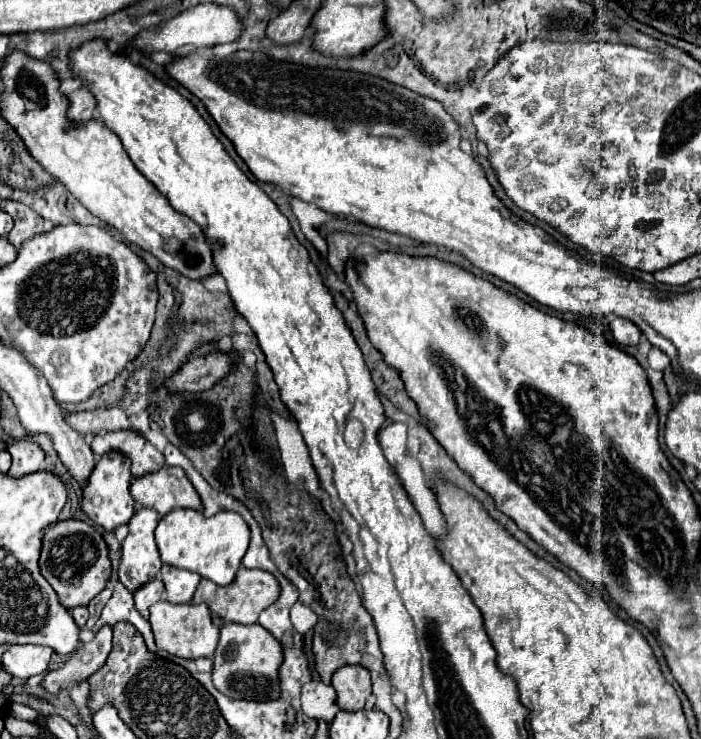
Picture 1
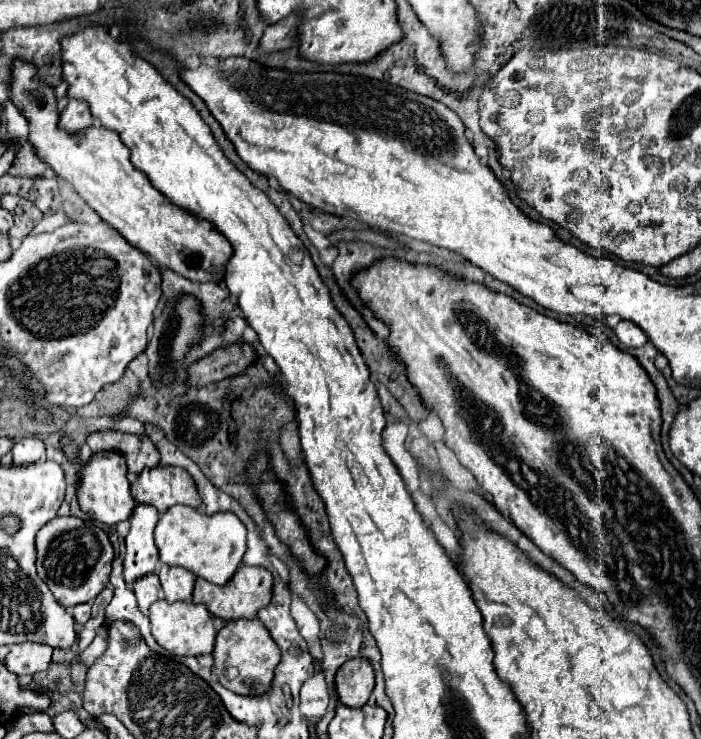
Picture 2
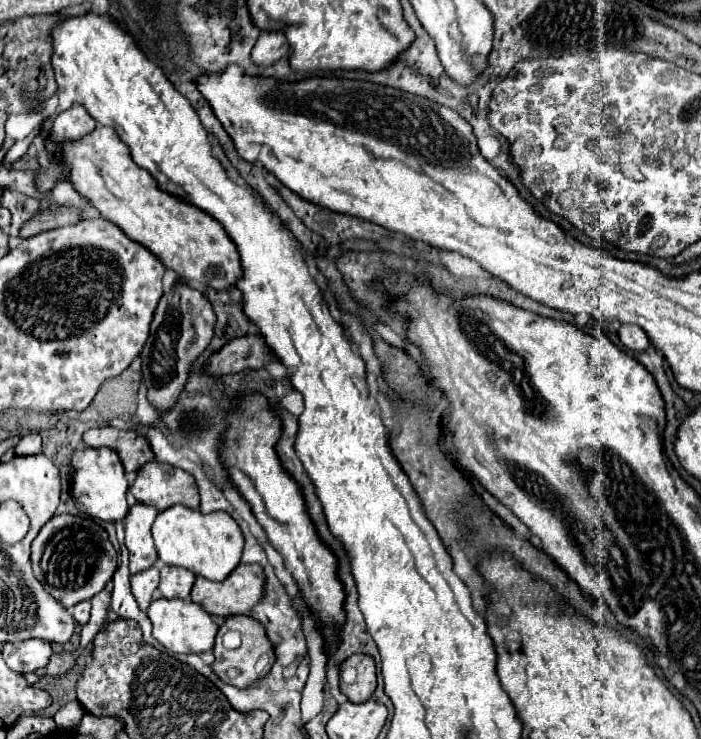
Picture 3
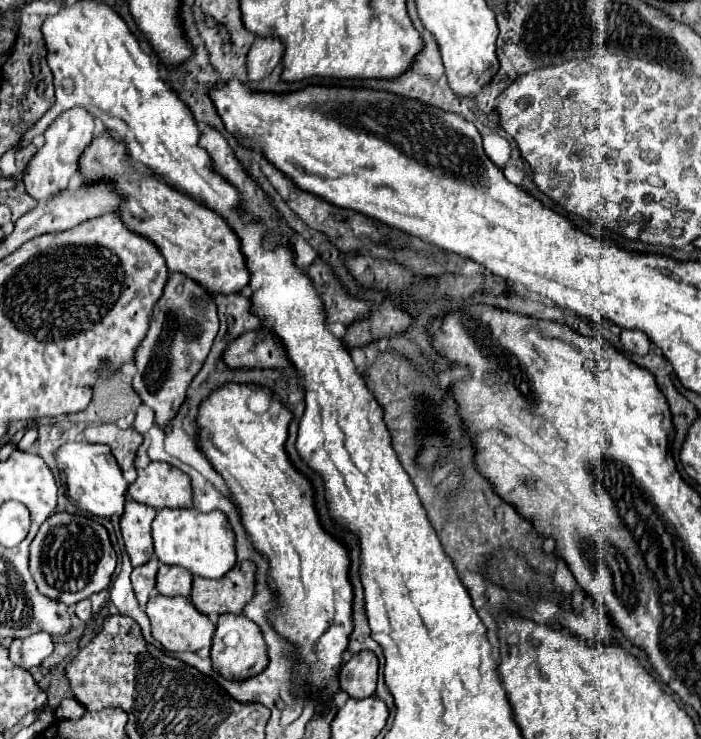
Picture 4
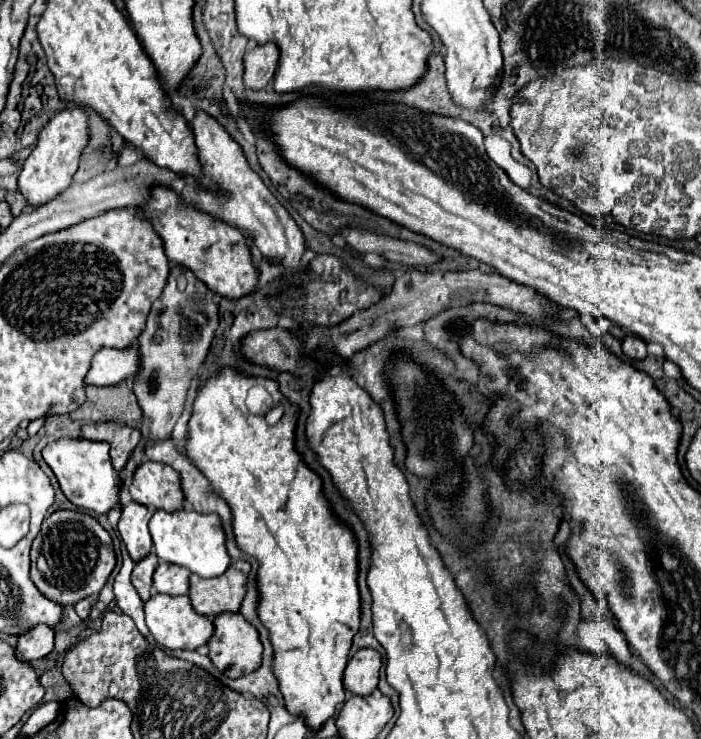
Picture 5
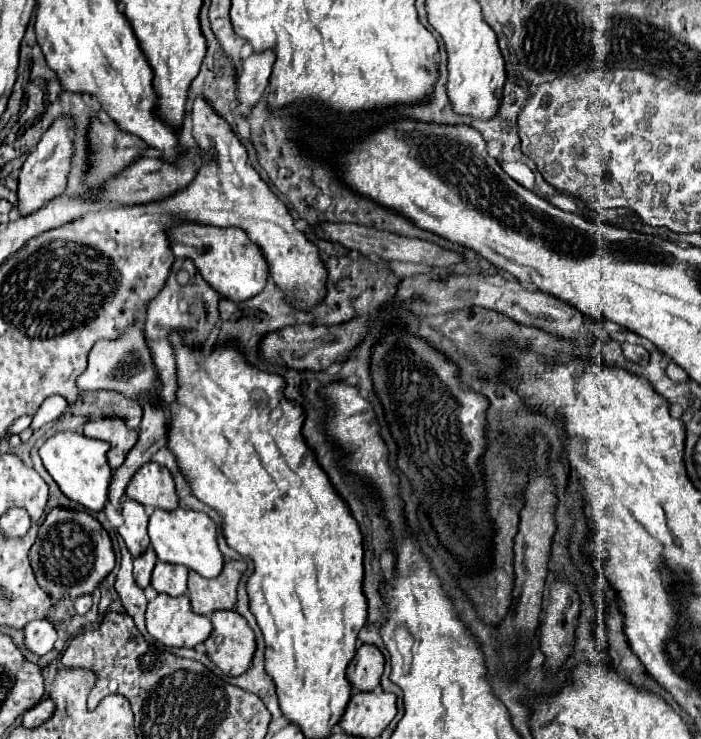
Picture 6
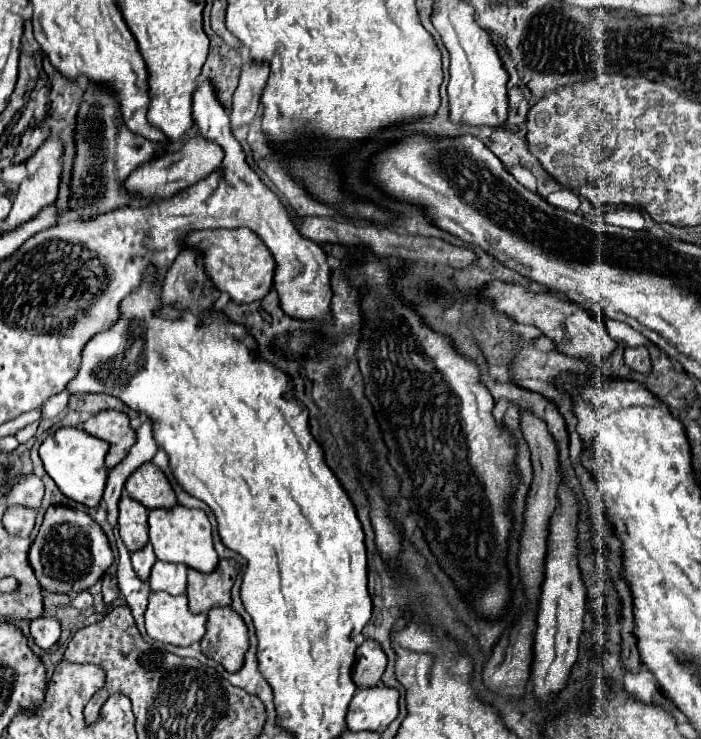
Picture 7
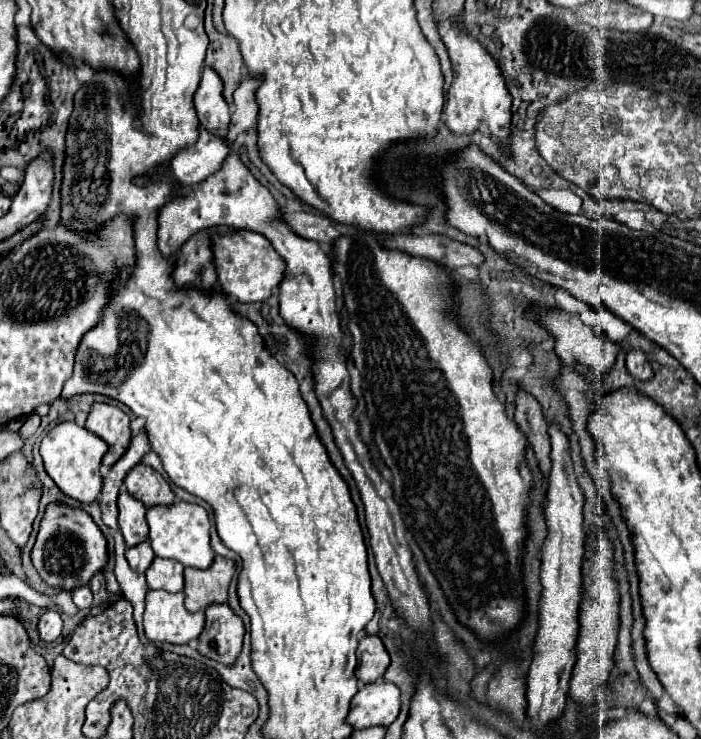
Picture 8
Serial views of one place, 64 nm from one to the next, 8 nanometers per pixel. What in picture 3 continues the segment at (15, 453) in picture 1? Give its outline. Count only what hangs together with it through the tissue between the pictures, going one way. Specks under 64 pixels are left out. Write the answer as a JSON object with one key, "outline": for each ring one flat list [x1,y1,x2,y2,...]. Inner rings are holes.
{"outline":[[28,432,22,436,22,440,16,444,16,454,18,456,28,456,28,454,38,454,40,452,40,434,38,432]]}

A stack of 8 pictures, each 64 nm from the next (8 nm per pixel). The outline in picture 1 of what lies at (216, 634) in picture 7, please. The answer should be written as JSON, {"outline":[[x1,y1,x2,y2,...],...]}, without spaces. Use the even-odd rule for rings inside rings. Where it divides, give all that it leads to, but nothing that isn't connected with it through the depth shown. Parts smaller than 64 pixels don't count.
{"outline":[[224,624,214,652,214,686,230,698,274,700,278,698,278,668,282,664,280,642,260,624],[240,674,240,676,236,676]]}

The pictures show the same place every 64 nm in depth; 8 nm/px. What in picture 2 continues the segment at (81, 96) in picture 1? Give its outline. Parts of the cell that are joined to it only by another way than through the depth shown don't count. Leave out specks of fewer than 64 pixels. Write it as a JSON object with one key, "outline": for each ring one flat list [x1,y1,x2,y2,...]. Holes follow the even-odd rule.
{"outline":[[68,100,66,108,60,112,60,124,58,128,70,132,70,134,78,134,86,128,90,128,94,124,94,118,88,110,86,102,80,100]]}

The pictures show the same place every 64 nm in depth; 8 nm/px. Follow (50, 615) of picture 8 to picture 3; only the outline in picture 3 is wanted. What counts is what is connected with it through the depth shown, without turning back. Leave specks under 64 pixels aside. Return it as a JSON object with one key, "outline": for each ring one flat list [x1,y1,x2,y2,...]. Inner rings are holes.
{"outline":[[24,640,24,642,12,642,6,644,2,650,2,656,6,664,16,672,34,672,48,664,52,656,52,646,48,640]]}

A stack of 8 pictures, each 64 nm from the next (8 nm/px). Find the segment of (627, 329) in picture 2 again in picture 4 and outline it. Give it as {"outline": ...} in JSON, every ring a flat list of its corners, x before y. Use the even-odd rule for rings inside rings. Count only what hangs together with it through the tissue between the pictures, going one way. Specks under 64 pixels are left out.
{"outline":[[624,330,620,334,620,340,622,340,624,350,632,356,646,356,648,346,650,346,650,340,646,336,642,336,642,332,638,332,638,330]]}

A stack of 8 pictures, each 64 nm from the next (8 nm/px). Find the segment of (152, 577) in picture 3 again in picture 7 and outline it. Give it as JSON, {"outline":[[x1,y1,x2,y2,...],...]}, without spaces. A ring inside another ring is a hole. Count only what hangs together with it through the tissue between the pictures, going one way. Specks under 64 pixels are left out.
{"outline":[[146,544,144,548,132,552,130,558,132,558,132,566,134,566,134,572,138,574,138,578,140,578,140,580,148,580,150,568,152,568,154,562,156,562,156,556,154,556,154,550,150,548,150,544]]}

